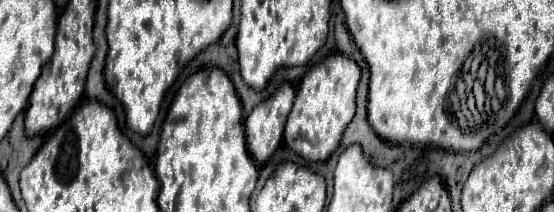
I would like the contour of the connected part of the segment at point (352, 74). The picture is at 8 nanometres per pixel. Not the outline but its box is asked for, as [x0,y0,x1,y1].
[285,53,361,161]

